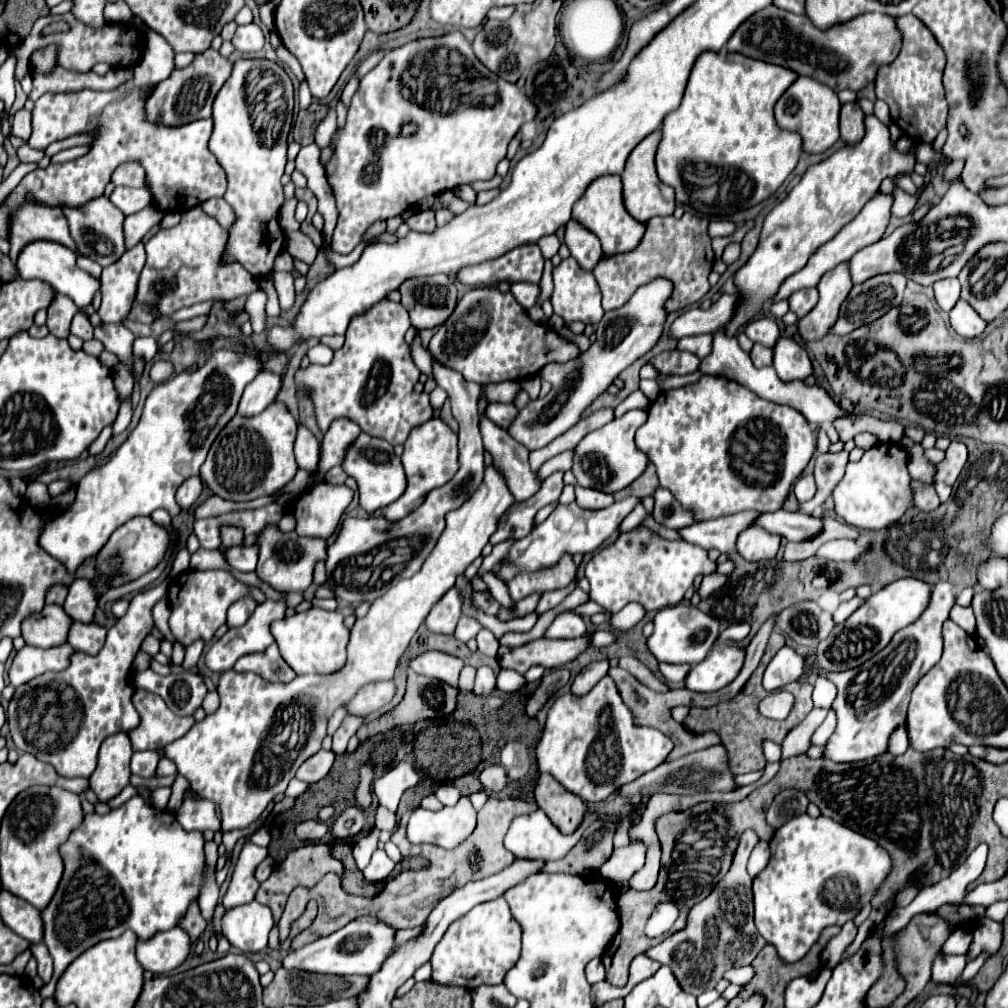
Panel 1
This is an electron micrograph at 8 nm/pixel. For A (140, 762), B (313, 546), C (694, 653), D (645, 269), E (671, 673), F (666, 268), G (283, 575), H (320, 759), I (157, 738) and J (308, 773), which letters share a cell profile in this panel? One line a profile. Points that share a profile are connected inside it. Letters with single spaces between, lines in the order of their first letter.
A
B G
C
D F
E
H J
I

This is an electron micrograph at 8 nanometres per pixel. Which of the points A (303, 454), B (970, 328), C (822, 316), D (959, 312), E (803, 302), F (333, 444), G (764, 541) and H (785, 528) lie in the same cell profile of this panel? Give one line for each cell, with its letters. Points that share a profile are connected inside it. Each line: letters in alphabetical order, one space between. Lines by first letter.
A
B D
C
E
F
G
H

